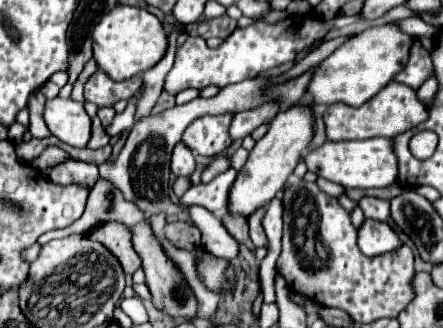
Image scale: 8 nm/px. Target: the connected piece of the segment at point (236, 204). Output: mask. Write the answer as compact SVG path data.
M289 107L287 111L279 113L279 117L271 121L265 137L257 141L255 147L249 151L247 163L233 181L227 199L229 213L251 217L257 209L265 207L277 195L277 191L285 187L297 161L301 159L301 151L309 145L311 137L313 137L313 113L309 107Z

